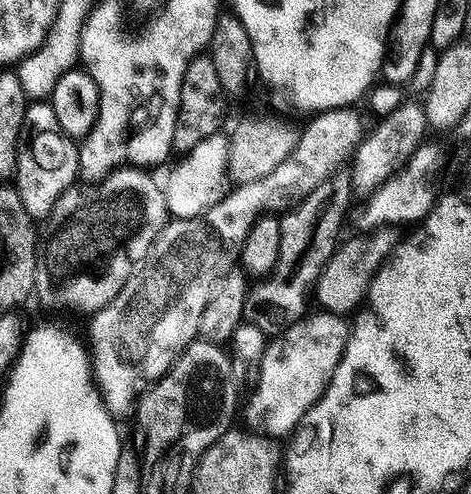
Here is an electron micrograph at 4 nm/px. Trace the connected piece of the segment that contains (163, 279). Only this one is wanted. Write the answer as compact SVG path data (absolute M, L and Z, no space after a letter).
M337 107L334 111L323 111L316 114L306 127L305 132L301 136L296 137L295 142L286 158L281 164L276 166L274 170L263 177L262 180L255 181L254 184L243 184L236 189L230 190L228 194L221 198L215 205L211 205L211 209L207 209L201 215L196 215L190 219L174 219L170 218L166 222L165 227L157 234L157 240L153 243L153 248L149 250L149 256L146 257L144 263L138 266L133 275L123 285L123 289L119 289L119 293L114 299L108 303L103 309L92 312L91 319L93 321L89 325L89 333L92 336L91 341L91 362L93 365L93 374L95 382L100 390L102 399L105 400L105 408L109 410L110 415L120 417L134 410L137 399L148 389L150 383L156 383L162 379L169 371L169 366L173 364L183 353L183 349L187 349L187 345L198 338L199 321L203 317L203 309L207 309L207 301L213 296L217 290L218 281L226 275L227 272L234 270L235 264L240 260L241 250L243 249L243 241L247 237L247 233L251 229L251 225L260 218L262 213L284 213L289 210L293 204L297 203L303 197L307 197L307 193L311 193L311 189L315 189L319 185L323 185L323 181L327 181L338 169L346 166L347 160L357 150L357 146L361 144L363 138L363 130L361 131L361 119L356 115L353 107Z

